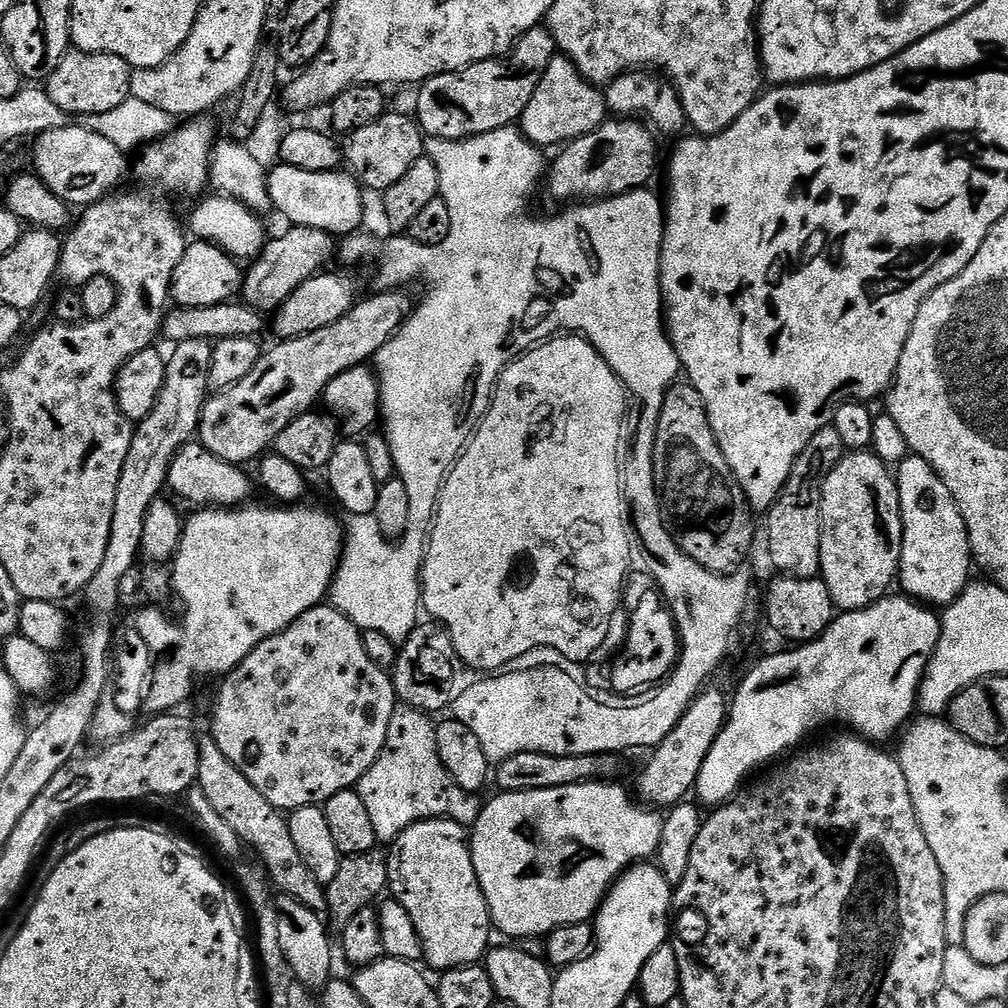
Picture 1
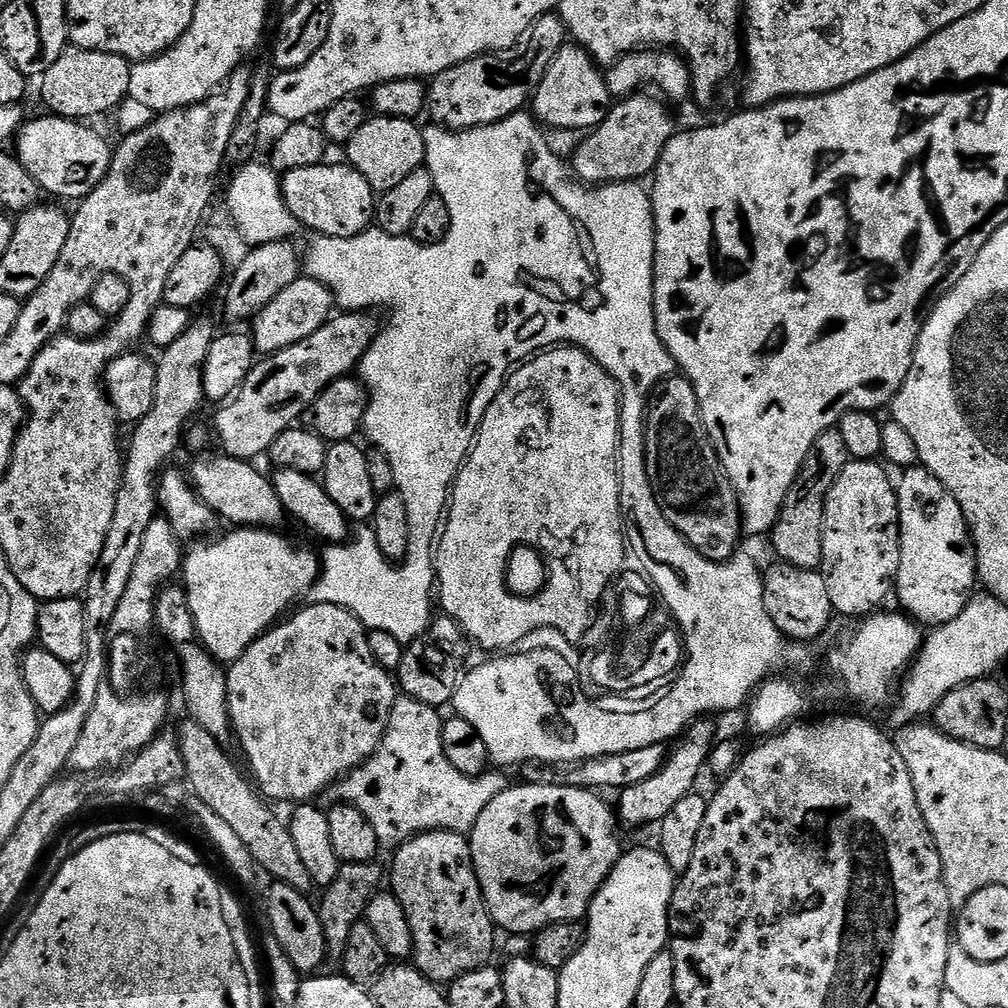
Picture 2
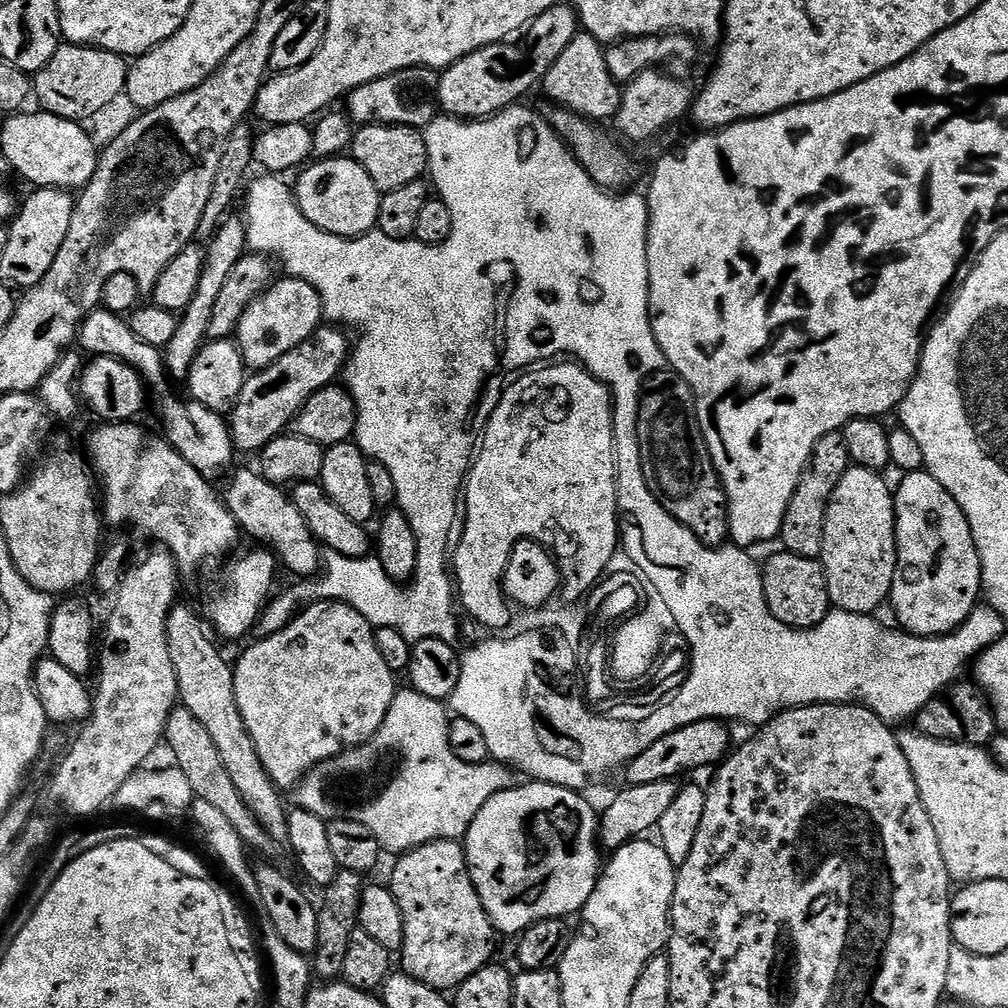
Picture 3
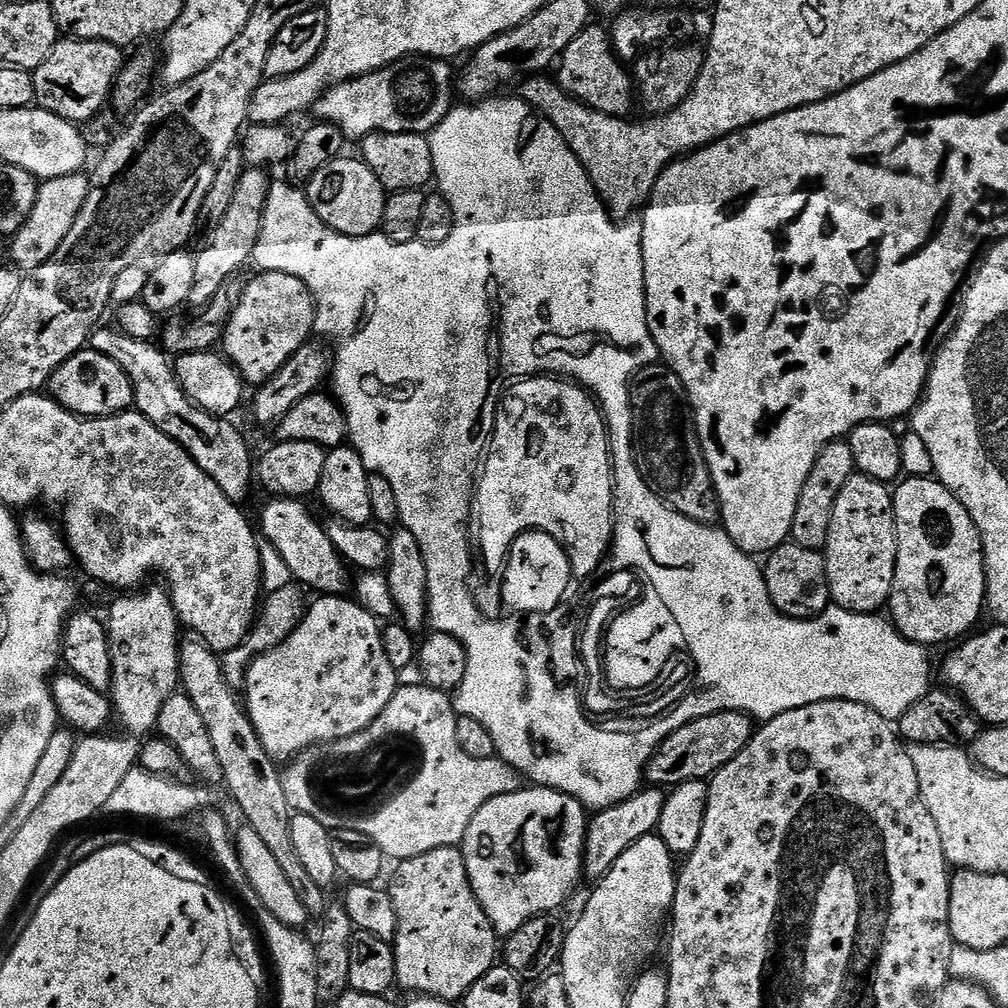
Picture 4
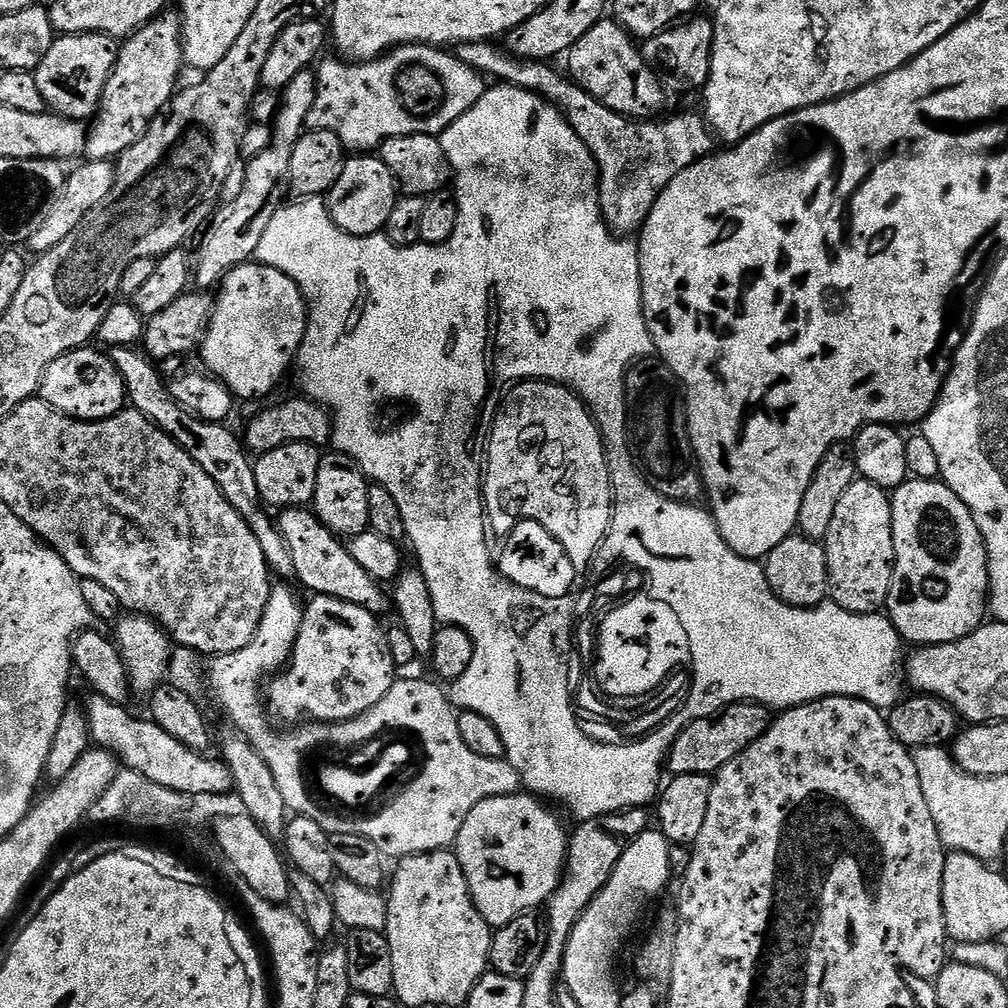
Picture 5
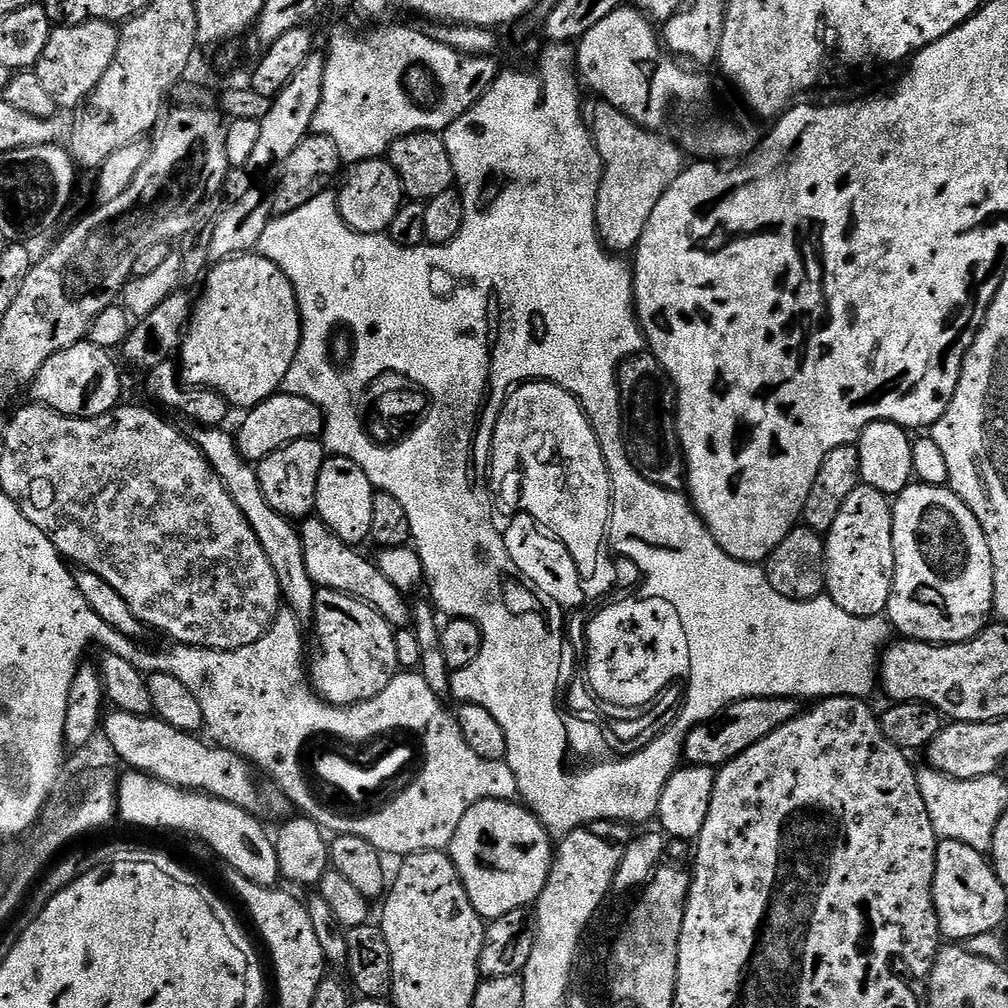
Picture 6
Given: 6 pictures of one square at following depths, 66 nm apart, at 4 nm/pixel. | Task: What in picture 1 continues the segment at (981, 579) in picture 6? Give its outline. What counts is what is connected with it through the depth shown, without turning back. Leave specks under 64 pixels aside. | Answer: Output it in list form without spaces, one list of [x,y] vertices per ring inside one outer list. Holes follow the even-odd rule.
[[[910,454],[895,469],[896,489],[900,492],[900,513],[904,537],[902,538],[902,554],[900,555],[900,570],[898,584],[911,599],[923,602],[928,606],[947,606],[952,604],[964,593],[964,587],[970,583],[974,572],[974,557],[968,541],[966,522],[942,478],[930,466],[928,460]]]

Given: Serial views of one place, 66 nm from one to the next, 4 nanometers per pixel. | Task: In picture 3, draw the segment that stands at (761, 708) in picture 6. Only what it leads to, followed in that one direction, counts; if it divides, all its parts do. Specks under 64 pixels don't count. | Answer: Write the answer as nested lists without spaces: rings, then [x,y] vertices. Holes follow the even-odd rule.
[[[699,720],[690,726],[682,726],[666,738],[658,738],[654,746],[649,746],[638,754],[623,769],[623,783],[628,786],[650,786],[650,782],[676,780],[683,772],[692,772],[695,768],[708,768],[719,765],[729,755],[729,725],[723,720]]]

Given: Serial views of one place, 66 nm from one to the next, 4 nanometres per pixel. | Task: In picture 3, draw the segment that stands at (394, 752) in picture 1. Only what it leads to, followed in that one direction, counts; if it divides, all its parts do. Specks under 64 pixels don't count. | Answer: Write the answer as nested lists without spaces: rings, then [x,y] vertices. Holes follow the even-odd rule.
[[[411,688],[399,689],[382,726],[373,735],[382,750],[400,744],[404,758],[408,760],[404,772],[386,796],[378,804],[366,808],[364,792],[352,792],[354,780],[366,776],[368,772],[364,772],[364,768],[368,768],[378,752],[382,752],[368,741],[344,752],[343,759],[354,762],[351,768],[338,766],[334,772],[328,772],[327,765],[317,765],[311,774],[304,776],[294,790],[295,805],[328,822],[330,804],[330,810],[334,810],[332,821],[346,820],[366,826],[387,855],[401,856],[430,841],[463,839],[478,810],[494,794],[515,787],[518,778],[513,769],[499,761],[466,763],[458,758],[450,749],[450,724],[450,714],[443,701],[427,698]]]

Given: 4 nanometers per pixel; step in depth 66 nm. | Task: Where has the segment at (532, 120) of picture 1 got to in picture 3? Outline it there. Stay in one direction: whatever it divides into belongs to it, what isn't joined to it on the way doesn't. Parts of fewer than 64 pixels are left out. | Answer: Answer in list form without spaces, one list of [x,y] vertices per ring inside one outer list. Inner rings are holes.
[[[583,30],[577,31],[576,37],[558,54],[558,62],[550,66],[550,70],[544,75],[542,89],[549,101],[559,104],[562,108],[568,108],[587,120],[597,122],[611,121],[614,116],[614,106],[620,102],[621,85],[606,70],[605,49],[591,34]]]

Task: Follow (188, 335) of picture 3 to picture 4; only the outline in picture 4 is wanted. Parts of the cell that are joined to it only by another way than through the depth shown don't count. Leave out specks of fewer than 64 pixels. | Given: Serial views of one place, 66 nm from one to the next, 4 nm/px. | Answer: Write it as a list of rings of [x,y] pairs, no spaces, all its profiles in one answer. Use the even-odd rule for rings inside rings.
[[[245,170],[238,182],[238,190],[234,190],[234,198],[226,209],[226,214],[218,223],[213,224],[208,236],[201,246],[200,252],[195,253],[194,282],[190,289],[188,304],[202,310],[229,283],[228,279],[245,263],[251,261],[254,246],[260,237],[260,218],[264,198],[268,194],[270,179],[267,171]]]

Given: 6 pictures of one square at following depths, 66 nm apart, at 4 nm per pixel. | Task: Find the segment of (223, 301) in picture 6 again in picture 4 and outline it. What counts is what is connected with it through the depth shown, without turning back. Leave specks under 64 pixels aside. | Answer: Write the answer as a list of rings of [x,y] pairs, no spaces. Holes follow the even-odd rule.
[[[260,272],[238,292],[237,302],[224,326],[223,355],[236,367],[245,385],[262,385],[274,378],[303,344],[309,343],[315,317],[312,295],[301,280],[281,272]]]

